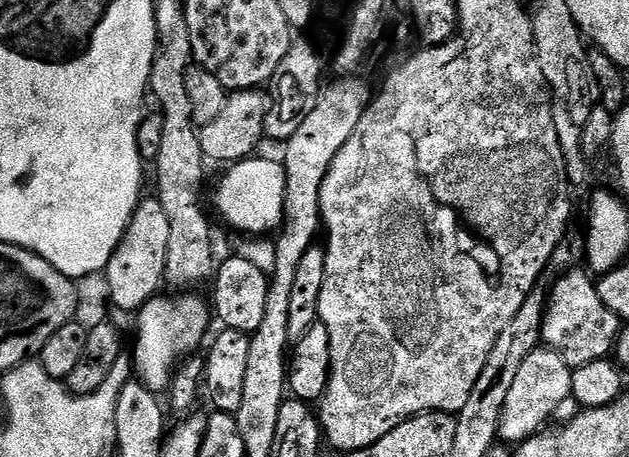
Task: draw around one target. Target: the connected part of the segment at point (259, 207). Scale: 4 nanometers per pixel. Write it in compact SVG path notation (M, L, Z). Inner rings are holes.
M241 160L229 167L216 188L216 212L238 234L272 234L284 222L284 165L272 160ZM272 232L272 233L270 233Z

